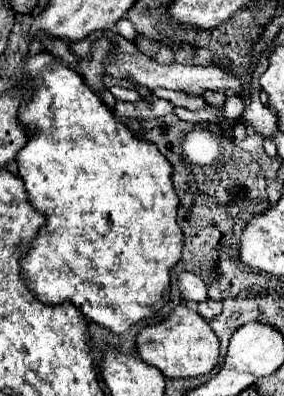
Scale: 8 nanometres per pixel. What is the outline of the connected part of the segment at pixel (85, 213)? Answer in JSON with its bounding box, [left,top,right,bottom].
[16,53,184,335]

